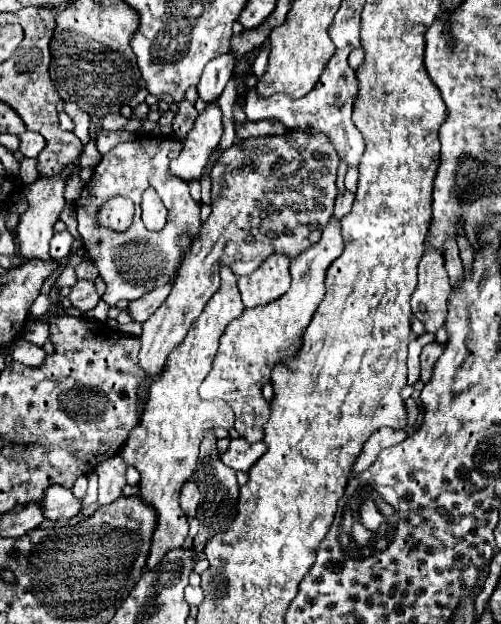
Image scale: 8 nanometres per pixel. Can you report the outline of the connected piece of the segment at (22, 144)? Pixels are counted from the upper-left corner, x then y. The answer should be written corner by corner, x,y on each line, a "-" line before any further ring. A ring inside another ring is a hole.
25,131
19,135
19,151
25,155
25,157
37,157
45,147
45,141
43,137
39,137
39,133
31,133
31,131

